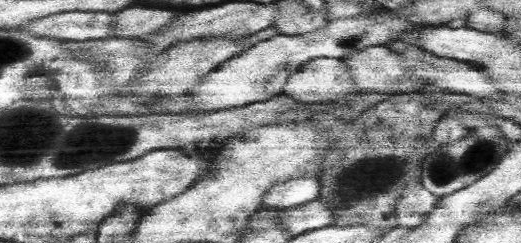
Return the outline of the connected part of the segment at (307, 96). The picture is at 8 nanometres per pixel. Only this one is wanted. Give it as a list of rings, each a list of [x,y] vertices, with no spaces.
[[[319,57],[303,63],[285,83],[285,93],[305,103],[319,103],[339,99],[355,89],[347,65],[339,58]]]

